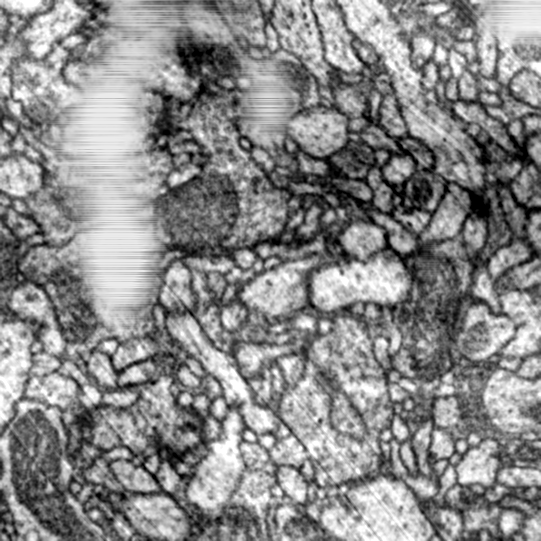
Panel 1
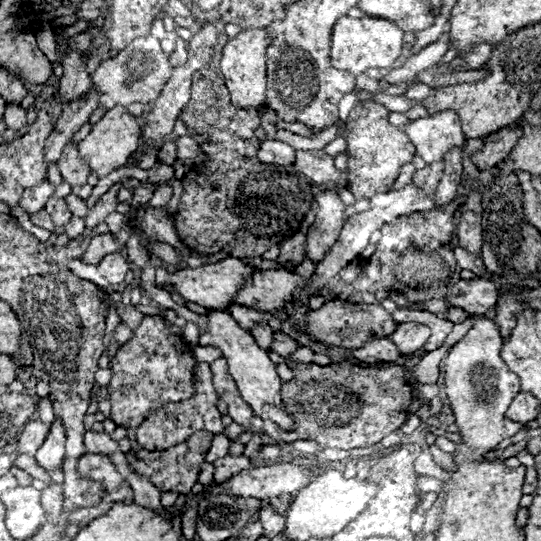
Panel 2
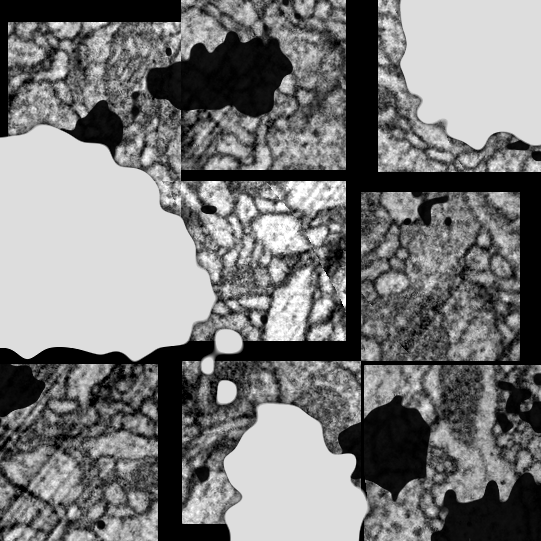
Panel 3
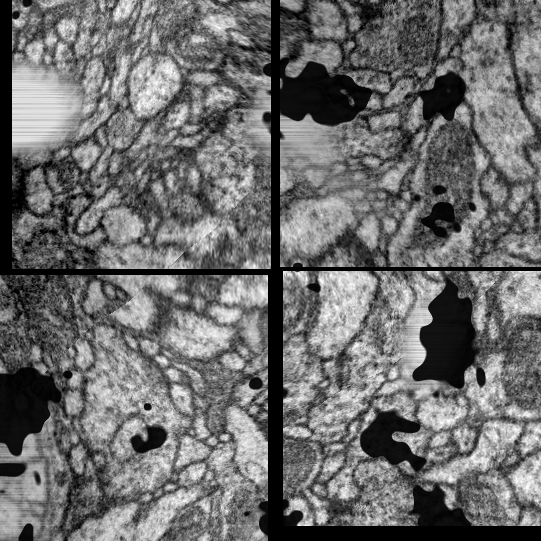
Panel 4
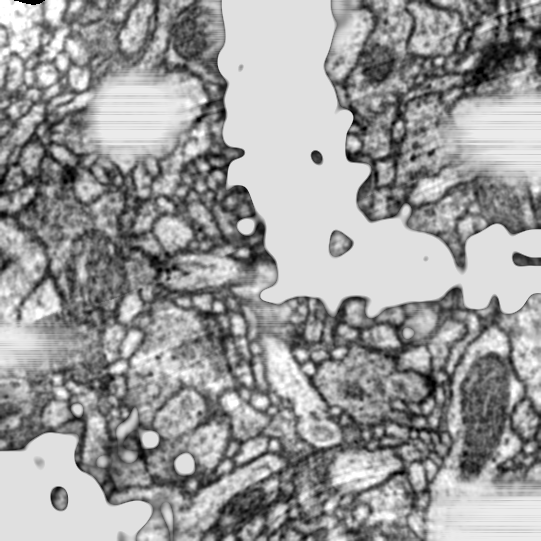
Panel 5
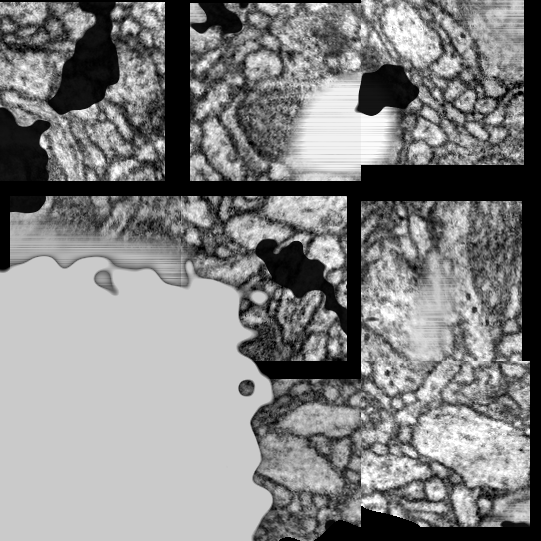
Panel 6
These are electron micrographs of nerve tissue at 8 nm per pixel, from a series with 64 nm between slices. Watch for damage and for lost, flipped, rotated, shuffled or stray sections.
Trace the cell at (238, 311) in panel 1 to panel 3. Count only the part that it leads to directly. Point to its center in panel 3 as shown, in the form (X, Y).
(278, 271)

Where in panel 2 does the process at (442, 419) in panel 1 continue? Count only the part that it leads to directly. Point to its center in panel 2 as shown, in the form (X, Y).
(30, 441)

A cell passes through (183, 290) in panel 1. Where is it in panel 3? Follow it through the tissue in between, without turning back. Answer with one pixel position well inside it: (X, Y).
(213, 188)

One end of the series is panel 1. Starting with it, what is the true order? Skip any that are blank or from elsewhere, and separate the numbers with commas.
1, 4, 5, 3, 2, 6

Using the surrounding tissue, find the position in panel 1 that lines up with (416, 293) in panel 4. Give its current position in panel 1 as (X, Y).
(62, 74)

